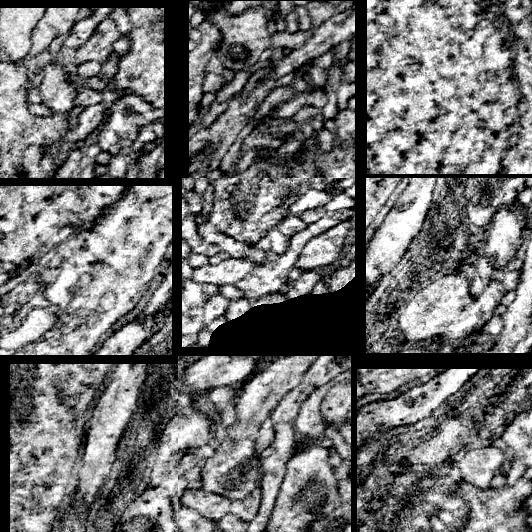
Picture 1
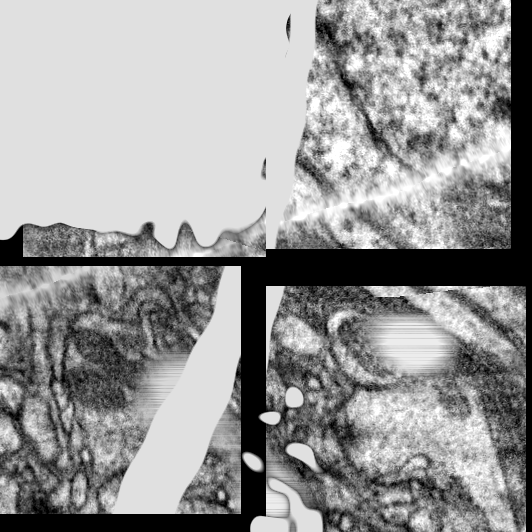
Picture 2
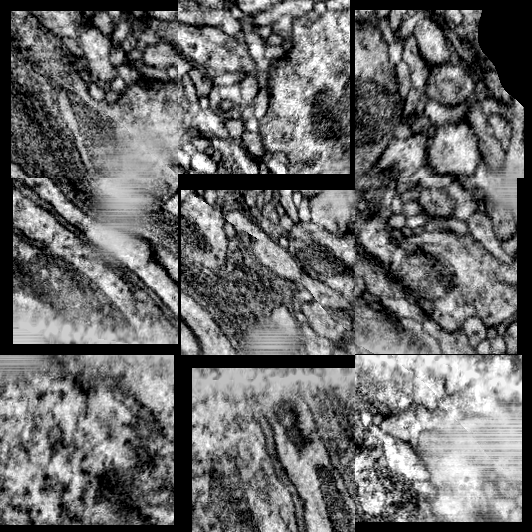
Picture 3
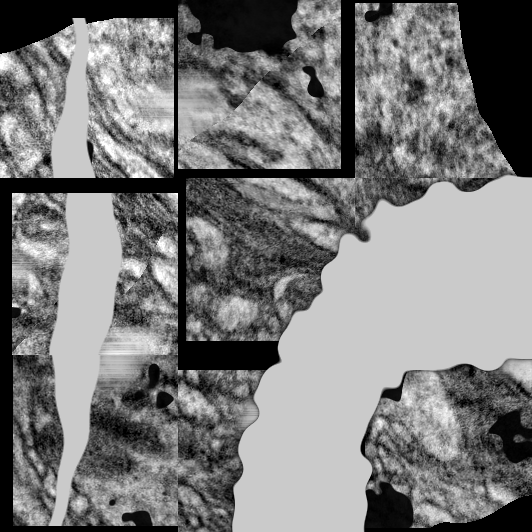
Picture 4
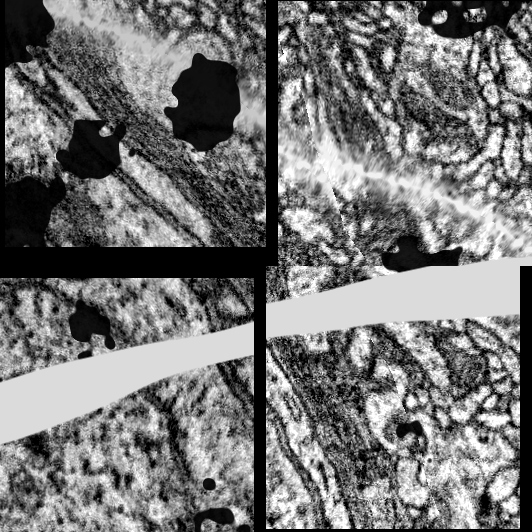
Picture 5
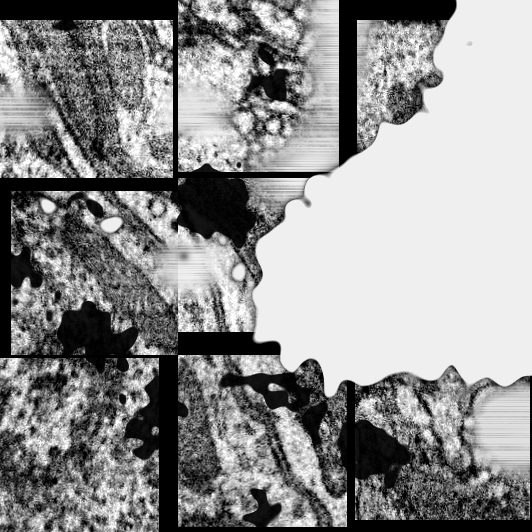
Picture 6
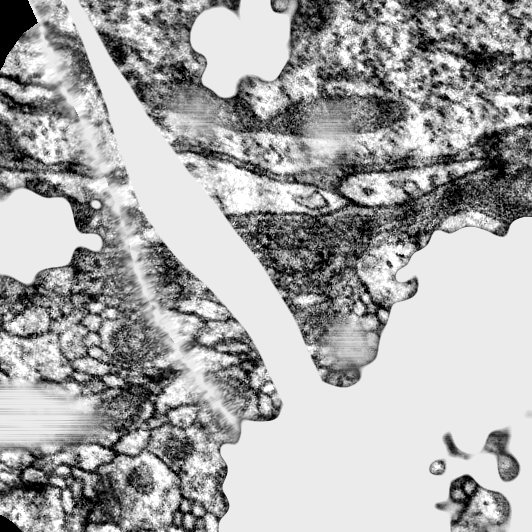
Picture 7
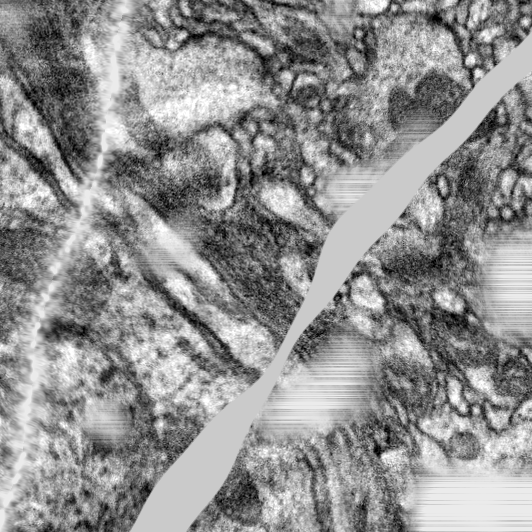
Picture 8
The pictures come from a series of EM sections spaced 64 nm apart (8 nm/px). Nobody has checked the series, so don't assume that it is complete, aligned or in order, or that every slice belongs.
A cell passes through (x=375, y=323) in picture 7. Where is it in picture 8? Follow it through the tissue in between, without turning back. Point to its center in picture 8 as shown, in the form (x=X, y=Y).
(x=261, y=143)

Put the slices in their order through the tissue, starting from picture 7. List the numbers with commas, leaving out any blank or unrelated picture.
7, 6, 3, 8, 4, 2, 5, 1

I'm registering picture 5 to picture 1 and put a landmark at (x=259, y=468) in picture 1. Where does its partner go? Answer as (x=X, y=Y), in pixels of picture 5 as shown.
(x=458, y=339)

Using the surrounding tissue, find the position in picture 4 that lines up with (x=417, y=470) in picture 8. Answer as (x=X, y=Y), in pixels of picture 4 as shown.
(x=5, y=156)

